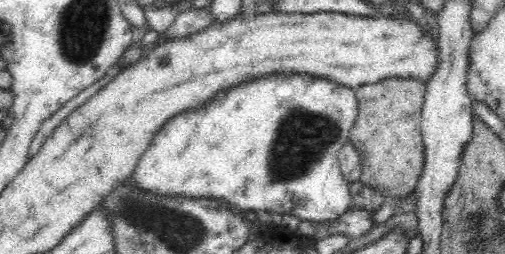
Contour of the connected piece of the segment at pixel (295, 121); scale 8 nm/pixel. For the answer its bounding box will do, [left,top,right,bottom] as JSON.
[129,73,357,222]

